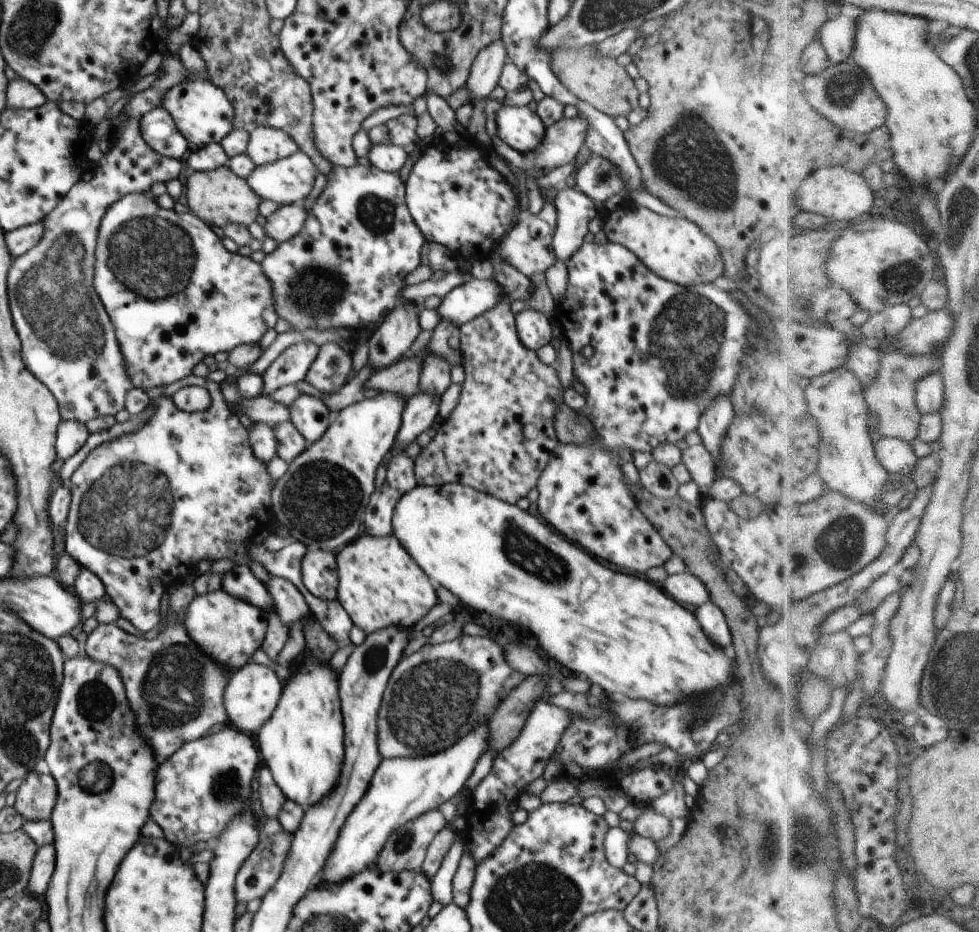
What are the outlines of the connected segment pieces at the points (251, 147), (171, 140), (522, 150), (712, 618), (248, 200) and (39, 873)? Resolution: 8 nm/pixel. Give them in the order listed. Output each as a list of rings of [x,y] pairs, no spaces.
[[[258,126],[249,133],[247,153],[256,166],[276,162],[298,151],[296,141],[283,130]]]
[[[162,106],[142,116],[141,133],[158,154],[181,159],[188,150],[188,141],[180,134],[171,114]]]
[[[505,103],[496,113],[496,124],[498,136],[522,155],[533,151],[544,140],[547,127],[537,112]]]
[[[711,600],[706,604],[699,606],[693,610],[696,620],[700,622],[702,630],[718,644],[720,648],[724,648],[726,656],[735,660],[735,648],[733,645],[733,636],[727,623],[724,613]]]
[[[228,164],[213,171],[188,171],[183,181],[189,210],[218,232],[230,223],[248,227],[259,214],[259,204],[263,200],[250,188],[245,178],[232,172]]]
[[[46,845],[37,849],[33,858],[29,881],[26,892],[32,896],[42,899],[46,892],[55,867],[54,845]]]

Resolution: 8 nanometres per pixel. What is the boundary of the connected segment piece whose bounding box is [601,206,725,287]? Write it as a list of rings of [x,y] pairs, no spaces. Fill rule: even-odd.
[[[642,206],[628,209],[620,207],[610,213],[601,230],[610,243],[624,245],[652,272],[680,286],[712,283],[725,274],[719,246],[690,219],[660,215]]]

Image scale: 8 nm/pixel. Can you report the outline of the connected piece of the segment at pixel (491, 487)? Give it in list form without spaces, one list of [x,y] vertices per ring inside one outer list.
[[[494,253],[492,256],[492,280],[503,288],[505,294],[494,308],[464,323],[458,330],[461,340],[459,350],[465,370],[462,392],[449,418],[439,421],[437,434],[415,458],[415,477],[418,485],[460,483],[516,505],[520,498],[526,497],[528,492],[537,486],[548,459],[560,444],[553,424],[559,403],[563,402],[564,389],[556,369],[542,363],[536,351],[527,349],[520,342],[515,325],[516,315],[510,309],[514,301],[528,302],[534,293],[531,291],[534,284],[529,277],[509,265],[498,254]]]

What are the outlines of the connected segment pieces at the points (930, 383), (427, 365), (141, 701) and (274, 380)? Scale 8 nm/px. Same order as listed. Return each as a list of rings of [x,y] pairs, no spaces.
[[[943,372],[931,374],[921,382],[917,401],[924,417],[942,412],[947,401]]]
[[[428,353],[421,364],[419,390],[438,393],[442,396],[451,384],[451,369],[451,364],[444,357]]]
[[[177,618],[174,625],[164,624],[164,628],[166,629],[162,633],[160,632],[154,640],[147,640],[126,633],[115,623],[99,624],[88,635],[85,646],[86,656],[118,669],[129,705],[135,712],[135,716],[138,716],[135,724],[140,726],[142,736],[148,738],[150,744],[154,746],[155,757],[159,764],[180,750],[183,744],[206,736],[206,732],[214,724],[228,724],[223,694],[232,674],[229,671],[226,672],[226,668],[222,670],[218,663],[215,663],[210,656],[200,650],[189,637],[186,629],[177,624]]]
[[[303,341],[292,346],[289,346],[279,354],[269,365],[268,368],[263,372],[263,391],[260,395],[269,396],[270,393],[273,393],[278,387],[282,385],[295,385],[300,380],[304,380],[306,371],[310,368],[312,362],[318,354],[319,346],[311,341]]]

